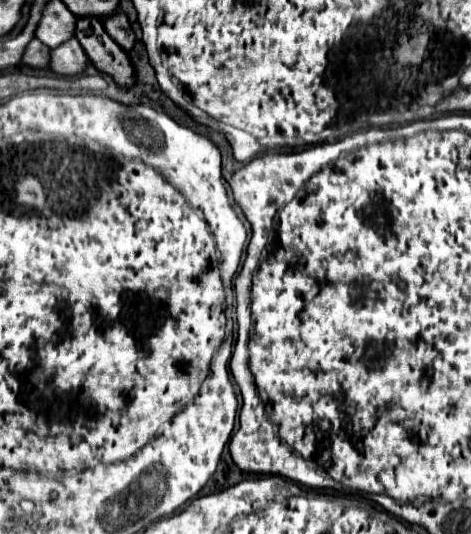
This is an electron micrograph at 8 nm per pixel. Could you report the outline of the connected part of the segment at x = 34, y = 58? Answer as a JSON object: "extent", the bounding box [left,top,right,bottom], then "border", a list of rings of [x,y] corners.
{"extent":[23,38,49,68],"border":[[[33,38],[25,48],[23,62],[33,68],[47,68],[47,56],[49,56],[49,48],[41,44],[37,38]]]}

